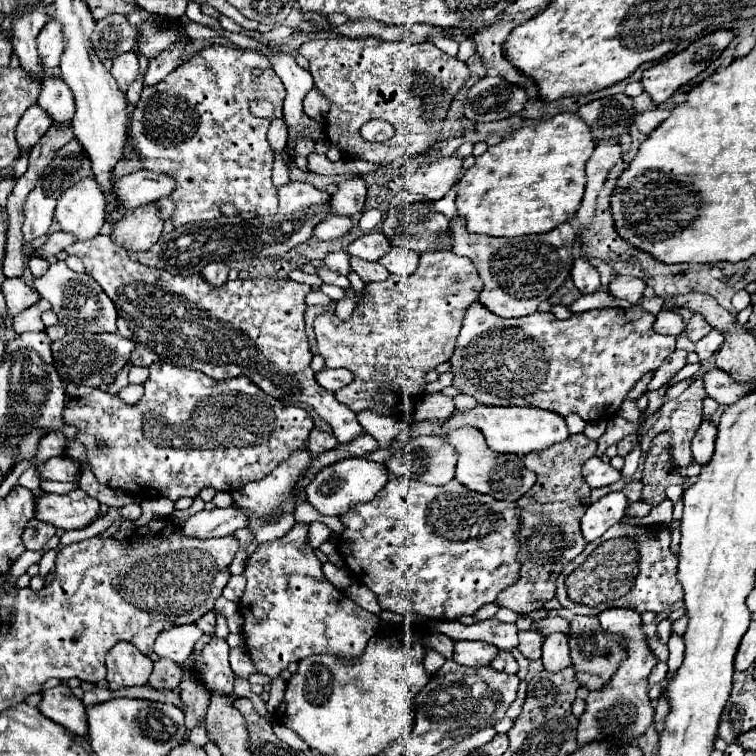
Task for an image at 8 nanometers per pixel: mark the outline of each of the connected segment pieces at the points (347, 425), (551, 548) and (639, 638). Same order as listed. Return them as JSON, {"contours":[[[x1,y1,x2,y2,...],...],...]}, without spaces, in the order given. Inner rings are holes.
{"contours":[[[96,235,94,239,78,241,76,245,70,245,64,249,68,255,76,255,82,259,86,273,94,275,94,279,100,283,104,293,114,301,118,311,118,335,128,337,134,341,136,349,130,355,130,363,138,367,150,367,152,363,166,361,184,365,190,369,198,369,206,373,212,379,232,379,246,375,250,381,254,381,264,393,272,395,274,399,286,401,286,403,306,403,310,405,332,429,334,437,340,443,350,443,362,433,362,427,356,419,356,415,336,401,334,393,320,387,314,379,312,367,310,367,310,345,304,331,304,311,306,303,304,297,308,295,310,287,280,279,280,277,256,277,256,279,236,279,224,283,224,287,210,287,202,275,172,275,168,271,160,271,154,267,146,267,134,259,128,257,128,253,118,247,110,237]],[[578,433,570,435,562,443,556,443,554,447,548,447,546,451,524,455,526,469,534,471,538,481,522,499,518,499,518,507,522,509,518,533,518,561,522,565,520,579,516,585,498,593,498,599,494,601,498,607,512,609,518,615,544,607,544,603,556,595,556,577,562,573,564,565,574,561,588,545,580,531,580,519,590,505,590,487,582,479,580,471,582,465,594,457,594,453,596,441,590,441]],[[604,609,600,615,600,625,604,631,622,637,622,649,628,657,618,665,618,671,612,675,610,683,598,691,590,691,586,699,586,709,580,715,578,723,578,745,596,743,596,741,634,741,646,733,654,721,654,707,648,697,648,675,658,663,656,655,650,651,648,637,642,631,642,619,638,611,630,609]]]}

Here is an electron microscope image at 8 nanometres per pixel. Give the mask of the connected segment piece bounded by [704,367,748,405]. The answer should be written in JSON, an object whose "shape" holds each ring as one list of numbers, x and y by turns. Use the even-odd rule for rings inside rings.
{"shape":[[718,367,710,369,710,371,704,375,704,387,706,387,706,393,708,393,712,399,716,399,720,405,732,405,732,403,736,403,736,401,738,401,738,387,746,387,746,391,748,391,748,385,738,385,738,381,734,381,726,371,722,371,722,369,718,369]]}

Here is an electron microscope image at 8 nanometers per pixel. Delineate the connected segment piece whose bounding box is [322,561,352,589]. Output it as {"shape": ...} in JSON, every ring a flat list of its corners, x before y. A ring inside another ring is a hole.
{"shape":[[322,563,322,571,324,571,324,575,326,575,326,579,334,585,334,587,338,587,338,589,344,589,344,587,348,587,350,583,352,583,352,579,350,579,350,575,348,575,348,571,344,571,344,569,338,569,338,567,334,567,332,563]]}

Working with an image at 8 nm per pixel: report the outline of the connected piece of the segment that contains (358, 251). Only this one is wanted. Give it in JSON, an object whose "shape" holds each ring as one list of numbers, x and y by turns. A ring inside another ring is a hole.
{"shape":[[374,231,374,233,362,235,354,243,350,243,348,253,352,257,360,257,366,261,378,261,378,259,382,259,382,255,386,255,386,251,390,251,390,247,392,247,390,241,380,231]]}

